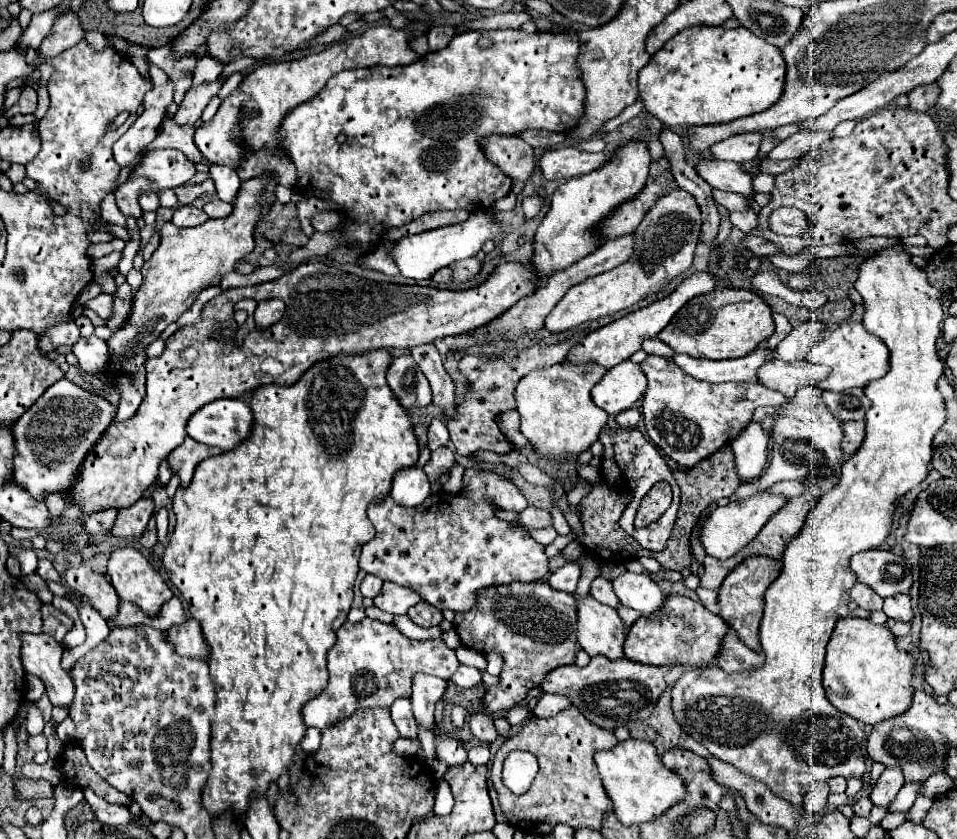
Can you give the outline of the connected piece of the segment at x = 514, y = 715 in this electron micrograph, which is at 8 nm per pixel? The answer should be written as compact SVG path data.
M515 705L513 709L509 709L507 711L507 721L511 723L511 725L519 725L519 723L523 723L525 719L527 719L527 715L529 715L529 711L527 711L527 707L525 705Z

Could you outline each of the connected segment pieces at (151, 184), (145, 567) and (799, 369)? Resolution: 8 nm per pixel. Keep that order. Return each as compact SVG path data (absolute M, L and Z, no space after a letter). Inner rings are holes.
M157 149L157 151L149 151L145 157L143 157L143 163L135 169L133 177L129 181L125 181L117 191L115 191L115 197L117 197L117 207L119 211L125 215L125 217L135 217L139 219L141 217L141 209L139 209L139 203L137 203L137 197L141 191L149 191L149 189L155 189L155 191L161 191L161 189L167 189L167 187L179 187L179 185L185 185L189 183L193 177L195 177L195 165L177 149Z
M125 547L125 549L117 549L107 565L107 577L111 581L111 585L115 587L117 595L121 601L131 601L135 603L147 617L157 617L159 609L163 607L165 601L169 601L173 597L171 589L167 587L167 583L163 581L163 577L151 567L151 563L133 547Z
M779 357L769 359L757 371L757 381L773 391L781 391L785 397L793 397L795 391L811 381L821 381L827 377L829 369L823 365L813 365L805 359L801 361L783 361Z

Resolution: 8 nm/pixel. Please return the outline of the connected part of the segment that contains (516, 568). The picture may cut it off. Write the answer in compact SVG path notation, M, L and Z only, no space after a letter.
M431 493L423 505L401 507L385 495L381 503L373 503L367 509L371 523L375 525L375 537L361 551L359 569L375 575L383 581L393 581L397 585L409 587L421 595L423 601L431 603L439 611L467 611L475 603L475 593L483 587L507 585L513 581L541 581L549 573L549 559L545 547L529 537L525 529L513 527L495 515L497 505L493 501L473 503L465 493Z

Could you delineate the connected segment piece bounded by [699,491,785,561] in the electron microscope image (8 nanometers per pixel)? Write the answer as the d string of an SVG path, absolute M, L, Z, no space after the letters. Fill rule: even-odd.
M755 493L753 497L747 497L743 501L733 501L729 505L717 507L711 517L705 521L705 527L701 531L701 545L705 549L707 555L719 559L719 561L727 561L731 559L735 553L739 553L749 541L753 541L757 537L757 533L761 531L761 527L769 521L769 517L781 509L785 503L785 497L781 495L767 495L767 493Z

